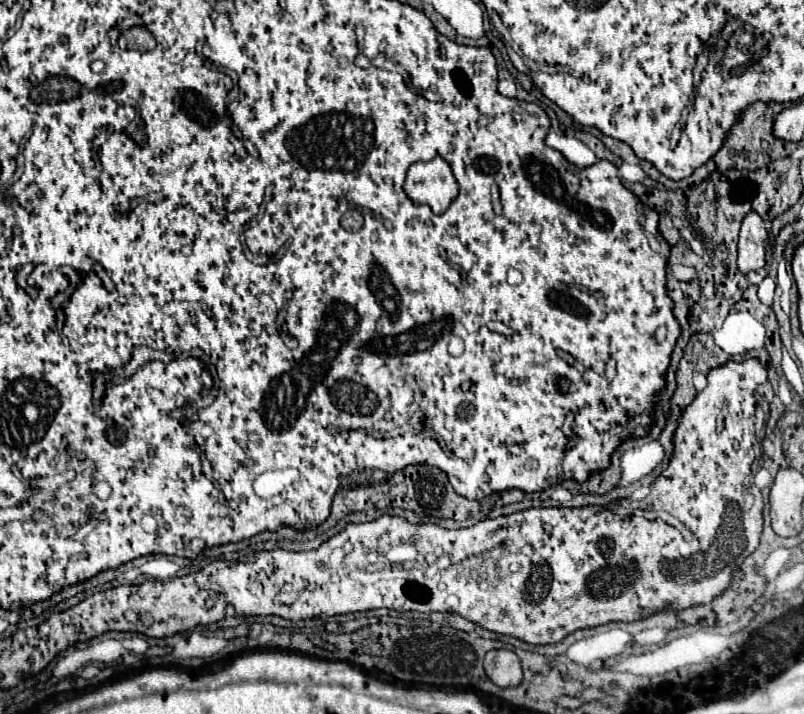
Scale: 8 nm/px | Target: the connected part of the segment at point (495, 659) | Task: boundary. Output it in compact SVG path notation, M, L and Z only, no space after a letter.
M510 649L488 651L484 659L484 671L488 679L498 687L516 687L522 683L520 661Z

